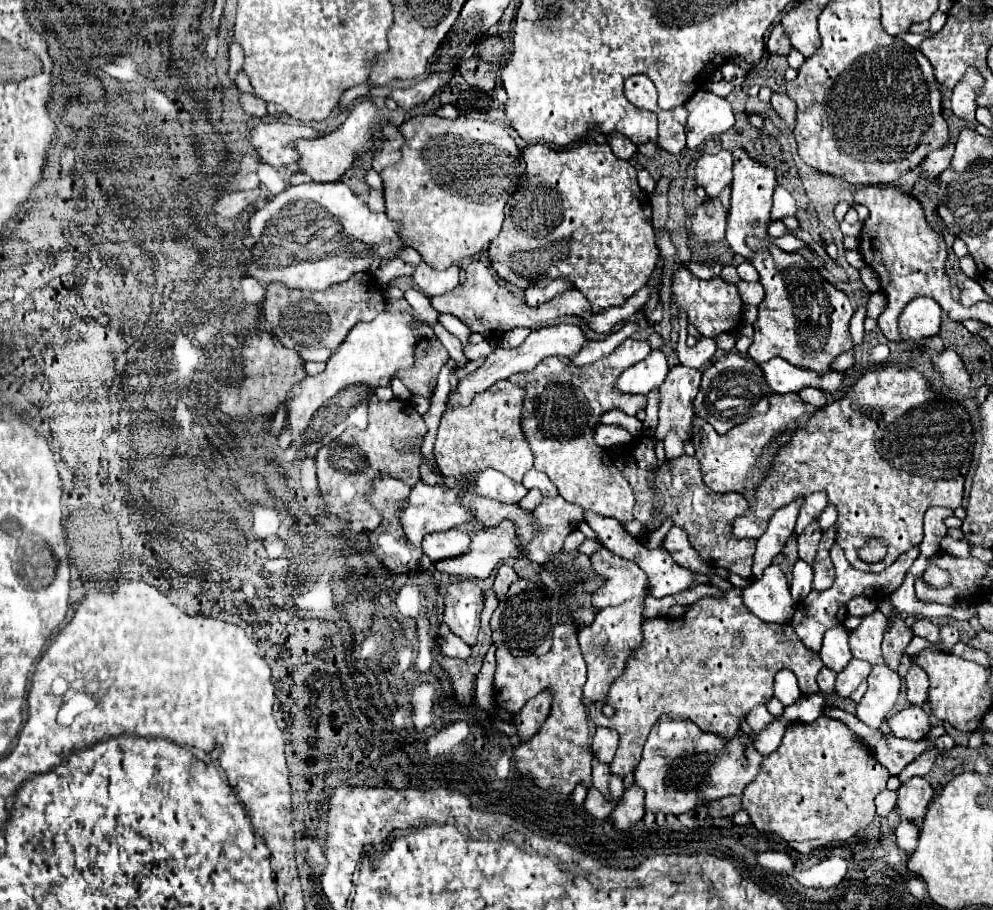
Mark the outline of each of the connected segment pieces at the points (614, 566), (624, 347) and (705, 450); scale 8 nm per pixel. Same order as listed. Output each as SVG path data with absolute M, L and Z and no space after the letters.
M597 550L591 556L591 570L605 578L605 584L595 590L593 608L619 606L625 600L647 594L647 574L633 562L609 550Z
M627 340L619 344L615 352L591 366L575 366L565 356L551 356L543 360L535 372L511 378L513 384L519 384L527 392L523 404L523 432L535 454L535 468L549 476L549 480L559 488L559 496L567 502L615 518L621 526L633 520L635 496L623 474L615 466L609 466L607 452L593 442L593 428L609 410L621 410L635 416L647 406L645 396L621 392L617 388L617 376L635 362L647 358L649 352L651 346L647 342Z
M773 394L769 400L769 410L765 414L757 414L751 420L745 420L743 424L731 428L727 434L717 434L711 424L705 420L693 418L693 432L691 442L695 446L695 458L701 466L701 478L707 488L719 494L727 492L741 492L749 470L757 464L757 458L763 454L765 446L769 446L781 432L789 428L789 424L795 418L805 416L805 402L799 398L799 394Z

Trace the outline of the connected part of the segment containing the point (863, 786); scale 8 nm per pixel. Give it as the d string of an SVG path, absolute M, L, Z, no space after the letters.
M819 716L811 724L791 724L785 730L781 746L763 758L759 774L743 790L743 810L749 814L759 832L781 836L799 854L809 854L829 842L847 842L865 830L875 818L875 796L885 790L889 772L881 766L873 750L855 738L855 734L839 720Z

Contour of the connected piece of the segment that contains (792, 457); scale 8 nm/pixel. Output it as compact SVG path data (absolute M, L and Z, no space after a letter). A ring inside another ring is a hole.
M887 366L887 368L881 368L881 370L869 370L869 372L865 372L853 386L849 386L849 388L843 392L841 398L837 398L835 402L827 404L825 408L813 412L813 414L809 416L807 422L799 424L799 426L793 430L791 440L789 440L785 446L781 446L779 452L775 454L775 458L773 458L773 462L771 462L769 474L767 474L767 476L759 482L759 486L755 488L755 502L749 504L749 510L745 512L745 516L737 516L737 518L735 518L735 524L731 526L731 532L733 532L733 536L735 536L737 540L741 540L741 538L759 538L759 536L765 532L765 528L767 528L767 524L769 524L769 518L775 514L775 510L787 506L787 504L789 504L791 500L795 500L795 498L805 498L805 496L809 496L811 492L817 492L817 490L823 488L825 494L827 494L829 504L833 504L833 506L837 508L837 514L839 514L839 516L837 516L837 522L835 522L835 528L837 528L835 542L845 550L845 556L847 556L849 564L851 564L853 568L857 568L857 570L861 570L861 572L881 572L881 570L885 570L887 566L891 566L903 552L907 552L909 548L921 544L921 540L923 540L923 516L925 516L925 512L927 512L931 506L945 506L945 508L953 508L953 510L955 510L957 506L961 506L961 500L963 500L963 482L965 482L967 470L969 470L969 466L971 466L973 446L975 446L975 438L973 438L973 426L971 426L971 418L969 418L967 410L965 410L959 402L935 394L935 392L931 390L931 386L929 386L929 380L927 380L919 370L915 370L915 368L903 368L903 370L899 370L899 368L895 368L895 366ZM861 408L879 410L883 416L881 416L879 420L873 420L873 418L869 418ZM869 538L883 538L883 540L887 542L887 556L885 556L883 562L867 564L867 562L859 560L857 550L859 550Z

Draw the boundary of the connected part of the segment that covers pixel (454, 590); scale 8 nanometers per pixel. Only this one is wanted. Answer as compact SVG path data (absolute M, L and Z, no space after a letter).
M471 580L453 582L445 594L443 624L469 646L477 640L477 616L481 616L483 600L483 590Z

